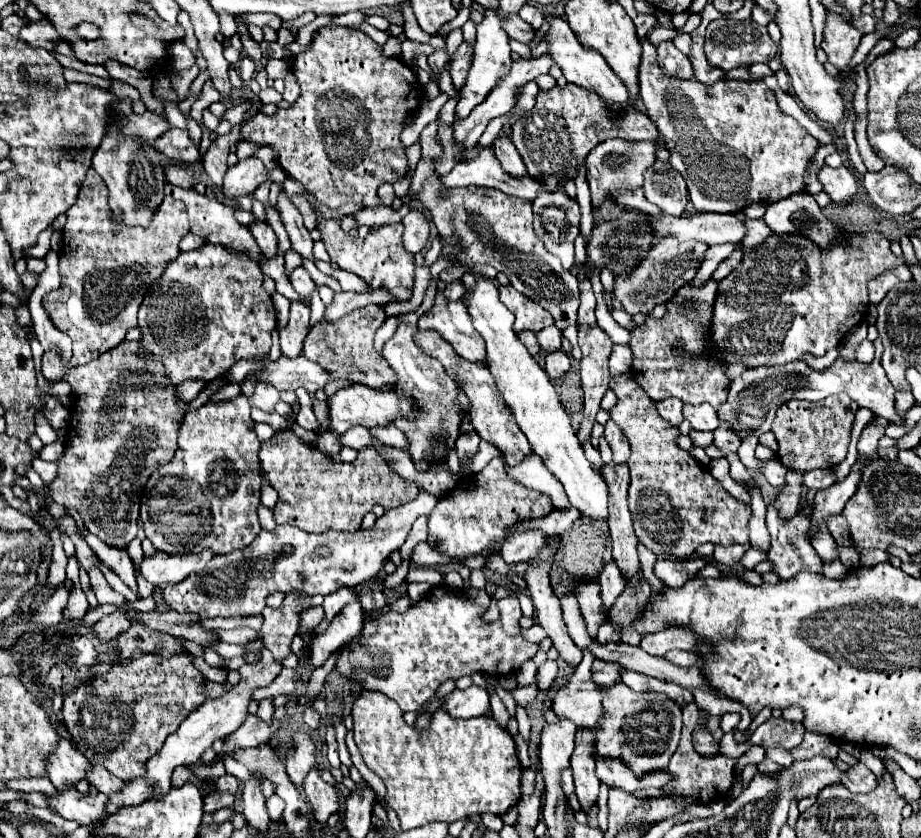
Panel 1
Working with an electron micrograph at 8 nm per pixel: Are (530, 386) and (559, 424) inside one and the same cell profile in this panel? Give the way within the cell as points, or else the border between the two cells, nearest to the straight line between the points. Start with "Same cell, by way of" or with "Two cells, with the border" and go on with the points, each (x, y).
Same cell, by way of (530, 405)

